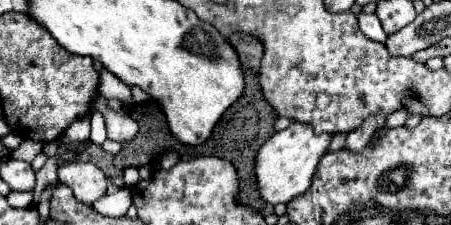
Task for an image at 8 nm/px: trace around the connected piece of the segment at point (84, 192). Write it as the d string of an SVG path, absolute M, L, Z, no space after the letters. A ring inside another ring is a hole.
M70 162L70 164L58 168L58 182L70 186L76 200L92 206L96 200L106 196L108 178L94 164Z

